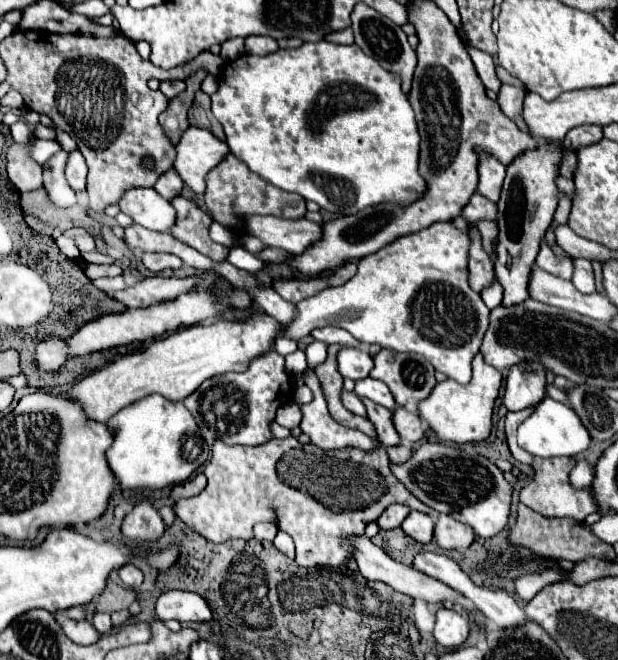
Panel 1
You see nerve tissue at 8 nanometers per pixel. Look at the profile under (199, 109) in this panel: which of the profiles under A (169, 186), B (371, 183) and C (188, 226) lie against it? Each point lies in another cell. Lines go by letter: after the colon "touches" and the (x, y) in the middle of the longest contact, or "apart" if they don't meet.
A: apart
B: touches (217, 119)
C: apart

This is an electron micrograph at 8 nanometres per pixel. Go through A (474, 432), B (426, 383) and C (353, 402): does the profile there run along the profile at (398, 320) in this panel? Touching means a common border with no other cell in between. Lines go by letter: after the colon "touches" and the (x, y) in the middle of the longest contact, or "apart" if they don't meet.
A: touches (470, 376)
B: touches (414, 353)
C: apart

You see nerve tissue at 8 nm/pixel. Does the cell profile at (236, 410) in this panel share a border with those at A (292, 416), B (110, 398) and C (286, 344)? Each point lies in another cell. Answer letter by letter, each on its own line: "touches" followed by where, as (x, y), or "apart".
A: touches (279, 407)
B: touches (227, 373)
C: touches (277, 352)

